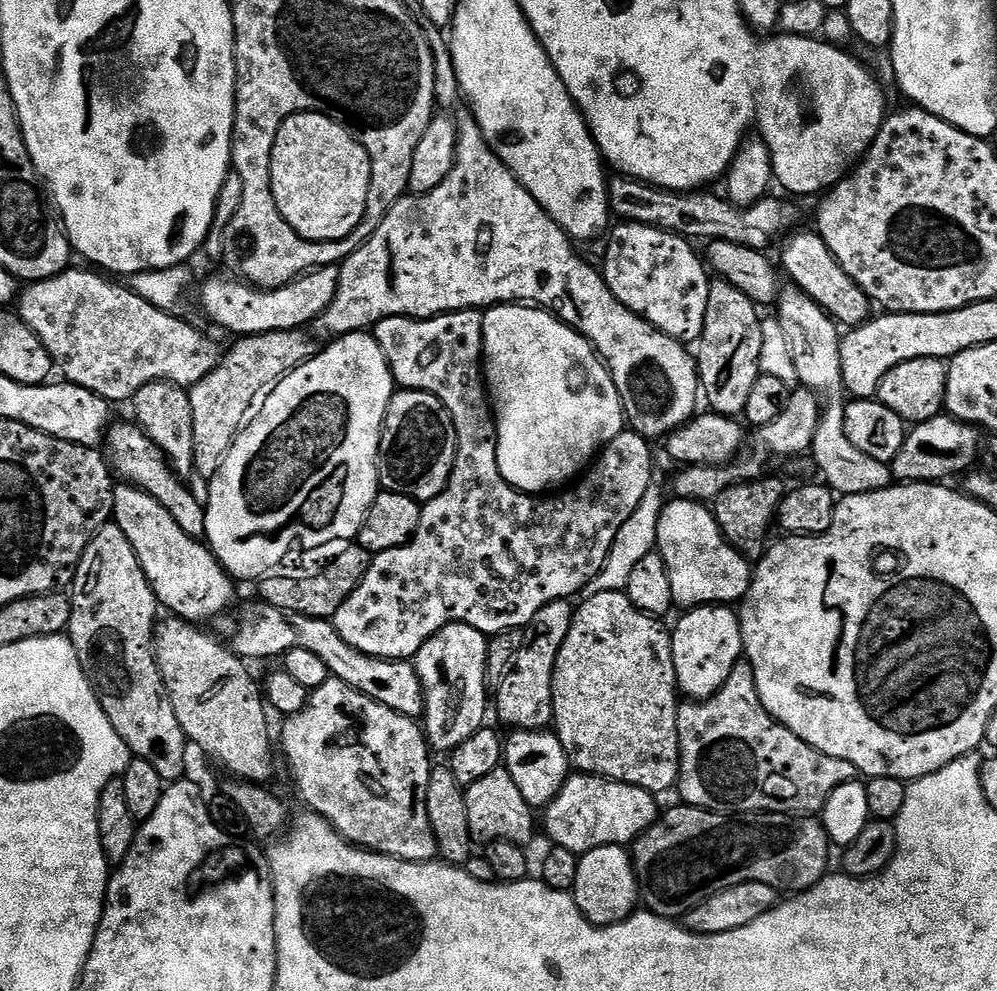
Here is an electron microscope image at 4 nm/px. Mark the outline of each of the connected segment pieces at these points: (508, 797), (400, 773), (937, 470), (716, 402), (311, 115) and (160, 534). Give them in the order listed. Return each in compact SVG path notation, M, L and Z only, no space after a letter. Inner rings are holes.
M501 766L490 770L486 778L478 778L478 782L467 785L464 797L466 798L466 818L470 820L470 834L473 841L481 845L492 844L495 840L505 840L515 844L527 845L532 831L537 831L538 820L534 817L534 810L522 798L514 778L510 778L507 768Z
M330 678L322 682L322 686L311 689L306 706L298 710L298 714L287 717L283 721L284 729L278 732L278 740L284 743L284 756L288 759L288 764L292 767L292 776L296 779L296 788L300 791L300 796L313 808L315 815L321 820L328 821L349 844L354 844L358 848L363 848L370 852L378 852L382 856L392 856L395 860L411 860L413 862L432 862L437 859L436 839L434 830L430 826L430 814L426 810L426 786L430 786L430 774L434 767L434 761L428 757L430 745L428 737L421 725L413 717L403 716L390 706L382 706L374 702L366 694L351 688L346 682Z
M947 414L935 416L915 425L905 435L902 450L898 450L896 457L890 461L893 477L897 481L914 484L951 481L948 480L951 476L964 471L967 473L967 468L977 463L981 443L981 433L973 425L964 424Z
M716 278L709 283L708 301L706 302L706 320L698 341L700 353L694 359L700 374L700 386L703 399L708 399L707 407L719 416L739 417L743 413L746 402L750 398L750 389L760 377L760 359L762 358L762 316L759 316L758 305L749 296L742 294L738 286L729 280Z
M315 110L296 112L279 127L271 154L271 192L275 206L302 240L338 241L353 232L365 216L372 167L368 152L344 125Z
M117 487L114 491L114 506L112 507L114 523L120 527L122 534L126 534L130 546L134 546L134 554L154 590L157 601L163 607L165 604L172 611L169 613L173 617L189 622L201 622L200 620L206 619L207 616L218 615L232 600L234 581L221 568L219 560L212 555L212 549L207 543L191 540L182 530L182 526L178 526L178 522L174 522L174 518L170 518L167 510L150 494L146 494L141 488L123 487Z

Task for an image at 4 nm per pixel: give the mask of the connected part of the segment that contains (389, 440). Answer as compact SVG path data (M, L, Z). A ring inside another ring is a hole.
M393 391L384 415L384 430L380 433L380 454L376 462L379 487L385 492L406 494L417 502L433 500L448 485L455 461L456 427L443 402L429 392Z

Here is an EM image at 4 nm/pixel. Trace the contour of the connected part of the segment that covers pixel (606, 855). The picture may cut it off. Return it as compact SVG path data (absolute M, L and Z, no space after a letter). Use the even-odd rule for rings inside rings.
M607 844L583 853L574 895L578 910L593 925L623 924L637 911L640 900L640 883L636 880L636 867L632 865L629 849L618 844Z

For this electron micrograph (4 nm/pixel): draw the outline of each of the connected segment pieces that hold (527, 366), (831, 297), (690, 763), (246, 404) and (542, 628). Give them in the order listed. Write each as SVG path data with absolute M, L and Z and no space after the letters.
M498 304L487 309L483 317L482 375L496 417L498 470L518 492L544 494L559 489L575 481L604 445L625 431L626 417L618 386L614 386L608 365L596 355L592 343L551 312L539 306Z
M815 231L800 232L784 248L783 271L792 275L792 280L799 291L805 292L813 302L819 304L837 325L859 326L869 319L868 311L874 308L873 301L868 299L860 287L842 270L842 266L830 254L826 242Z
M746 662L738 663L734 666L734 670L730 674L730 678L726 678L726 682L703 702L684 702L677 707L676 717L678 718L678 738L680 739L680 779L678 781L678 793L680 792L680 800L683 803L690 804L694 808L705 808L707 812L715 812L717 814L732 813L743 814L746 812L781 812L789 818L799 818L802 816L812 816L813 814L823 813L826 802L830 798L830 794L834 790L838 790L838 786L848 784L857 779L858 773L856 768L850 762L846 762L842 758L830 758L826 754L822 754L818 750L814 750L812 746L806 742L802 742L802 738L798 738L796 734L786 726L782 726L774 717L768 713L766 708L762 706L762 700L758 694L758 686L754 678L754 670Z
M307 331L294 332L264 332L261 336L245 336L237 339L236 345L221 357L220 364L202 382L192 385L188 392L190 398L190 410L194 414L194 472L201 476L204 482L211 481L219 476L220 467L230 450L230 446L236 441L236 436L255 416L266 406L266 398L274 394L274 386L282 382L294 371L299 364L316 355L317 345L308 344Z
M571 599L555 600L538 614L534 614L526 629L527 640L524 648L518 654L514 666L494 688L494 712L500 715L504 724L509 724L512 730L544 730L553 723L552 715L552 679L554 666L558 660L558 650L562 650L562 642L572 629L574 604Z

